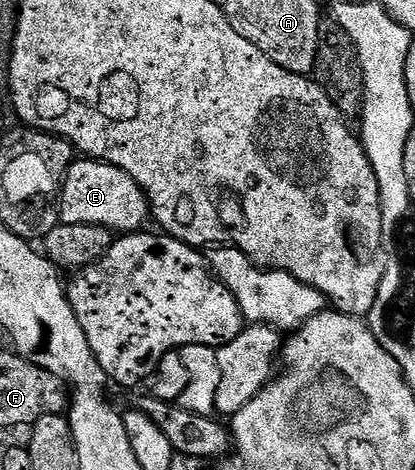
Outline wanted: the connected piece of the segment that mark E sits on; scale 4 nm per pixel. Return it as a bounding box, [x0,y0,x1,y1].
[57,160,148,232]

